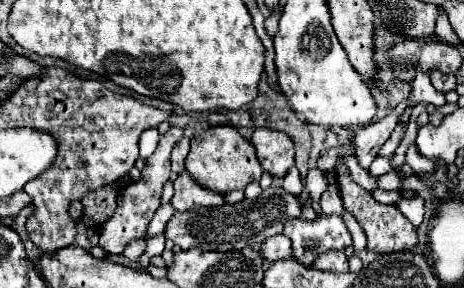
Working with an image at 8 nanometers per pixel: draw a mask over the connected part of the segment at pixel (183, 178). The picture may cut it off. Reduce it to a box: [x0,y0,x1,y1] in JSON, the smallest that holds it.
[171,172,225,212]

